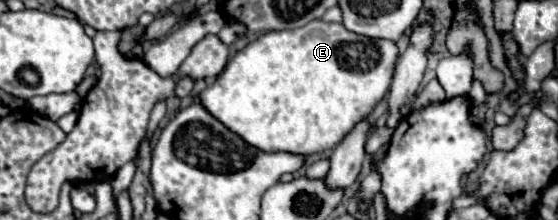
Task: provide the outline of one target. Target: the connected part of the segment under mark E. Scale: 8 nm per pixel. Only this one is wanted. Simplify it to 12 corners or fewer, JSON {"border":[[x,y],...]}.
{"border":[[313,21],[257,35],[201,93],[261,151],[333,149],[399,47]]}

